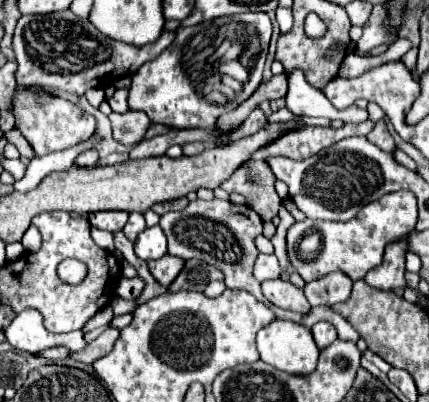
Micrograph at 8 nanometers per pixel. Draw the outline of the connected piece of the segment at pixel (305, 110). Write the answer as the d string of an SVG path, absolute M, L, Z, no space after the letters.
M296 68L290 76L288 76L288 94L286 94L286 108L294 114L306 114L306 116L322 116L328 120L342 120L344 124L352 122L364 122L368 120L368 112L358 108L356 104L352 104L346 110L336 110L330 100L324 96L322 90L316 90L314 86L310 86L304 78L304 72Z

